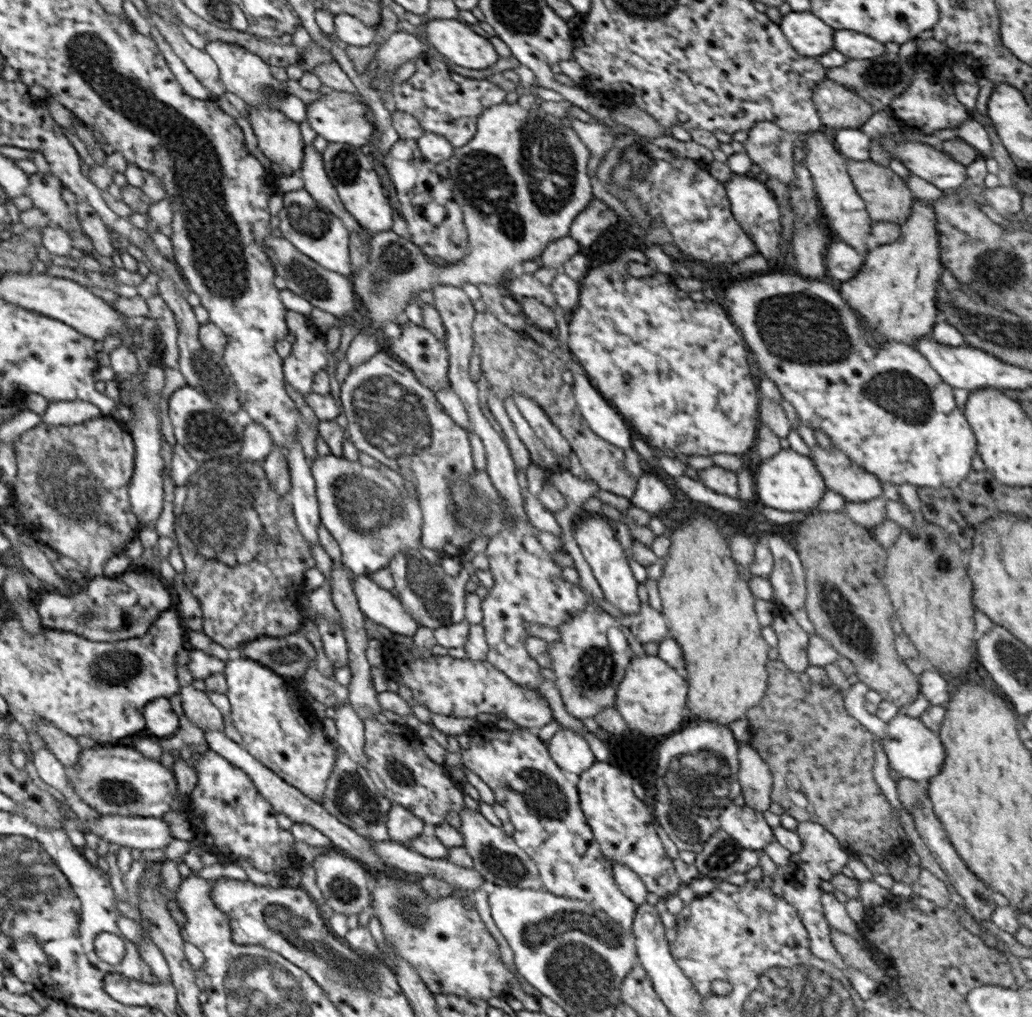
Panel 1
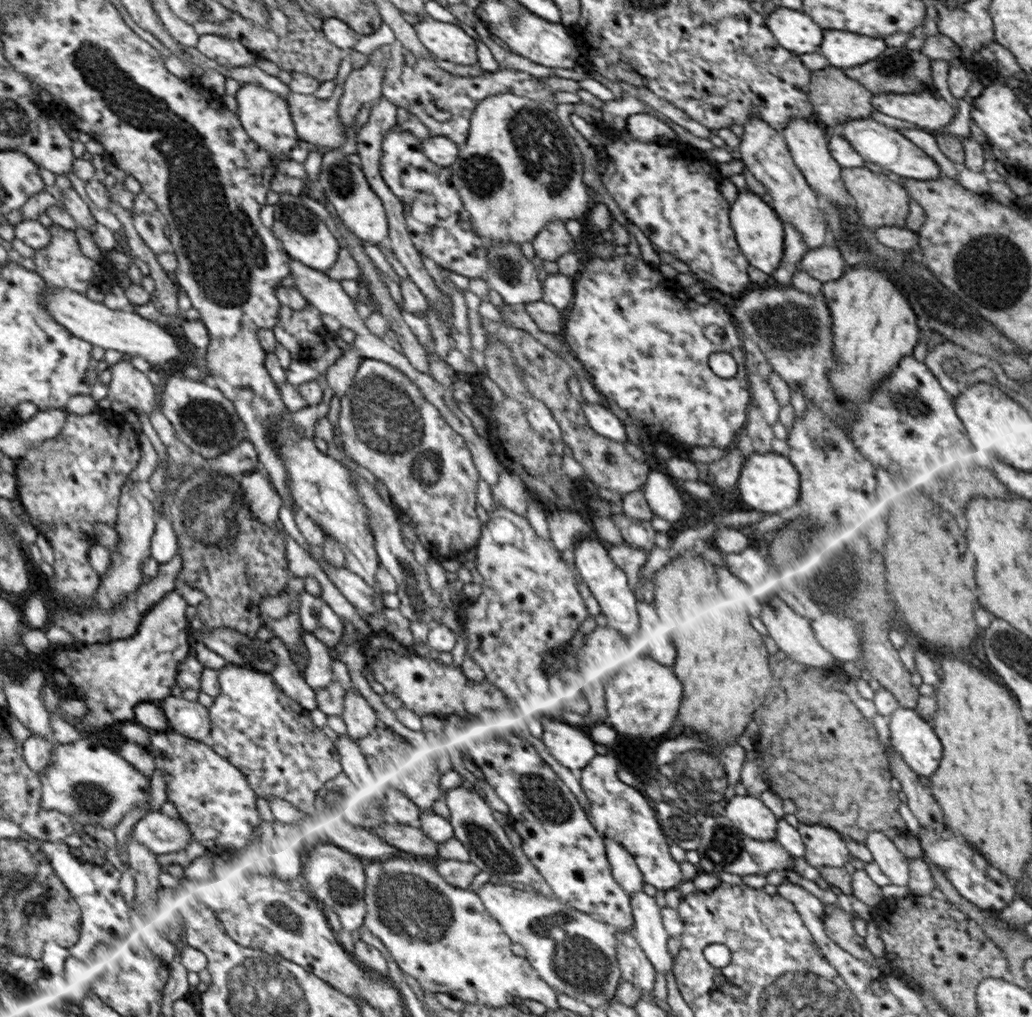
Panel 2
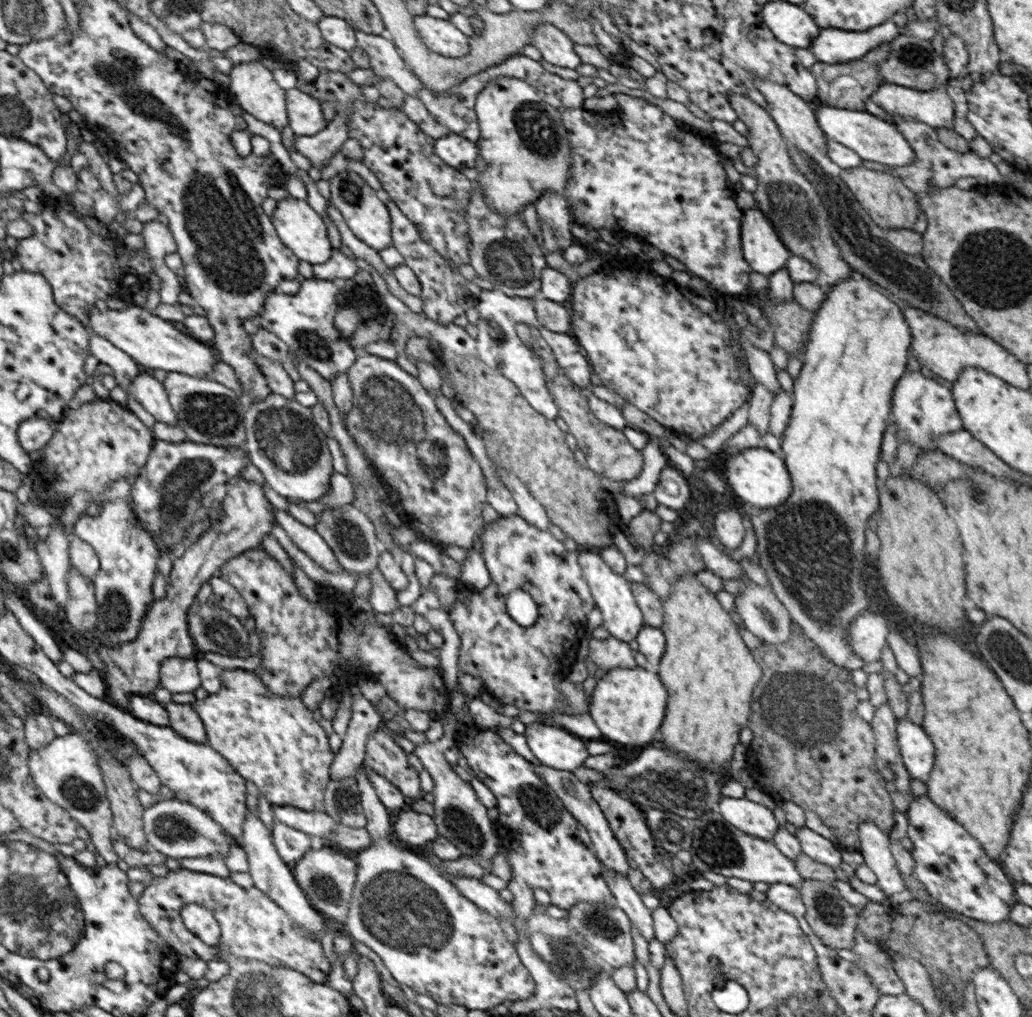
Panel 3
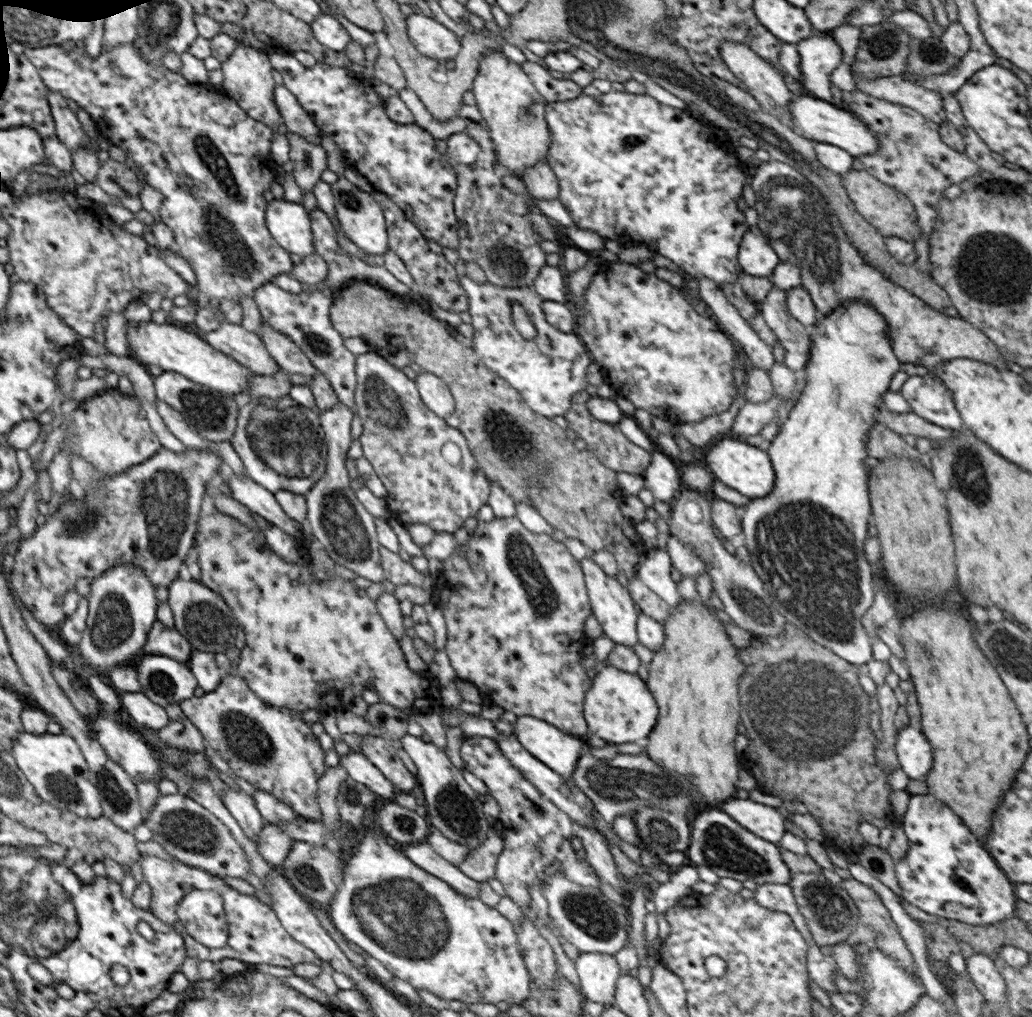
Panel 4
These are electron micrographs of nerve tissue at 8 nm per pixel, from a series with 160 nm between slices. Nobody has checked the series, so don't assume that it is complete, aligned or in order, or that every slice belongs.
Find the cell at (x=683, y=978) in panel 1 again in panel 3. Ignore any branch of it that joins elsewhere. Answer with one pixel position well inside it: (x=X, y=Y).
(x=626, y=899)

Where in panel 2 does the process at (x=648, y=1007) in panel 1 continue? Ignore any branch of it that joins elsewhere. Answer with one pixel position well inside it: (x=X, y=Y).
(x=635, y=967)

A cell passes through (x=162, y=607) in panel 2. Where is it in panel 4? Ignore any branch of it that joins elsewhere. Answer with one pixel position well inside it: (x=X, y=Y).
(x=161, y=641)

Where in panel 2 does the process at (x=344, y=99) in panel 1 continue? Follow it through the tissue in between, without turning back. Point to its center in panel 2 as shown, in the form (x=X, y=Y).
(x=316, y=119)

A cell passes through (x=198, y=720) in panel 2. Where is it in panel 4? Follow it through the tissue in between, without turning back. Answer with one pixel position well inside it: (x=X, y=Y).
(x=181, y=733)

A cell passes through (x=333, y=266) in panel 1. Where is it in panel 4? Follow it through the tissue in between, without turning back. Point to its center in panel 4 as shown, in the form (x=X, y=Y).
(x=290, y=223)

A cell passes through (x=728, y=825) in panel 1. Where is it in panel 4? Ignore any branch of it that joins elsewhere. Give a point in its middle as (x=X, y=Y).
(x=767, y=822)

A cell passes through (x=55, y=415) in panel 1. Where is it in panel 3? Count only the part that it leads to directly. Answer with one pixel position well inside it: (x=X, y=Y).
(x=34, y=434)

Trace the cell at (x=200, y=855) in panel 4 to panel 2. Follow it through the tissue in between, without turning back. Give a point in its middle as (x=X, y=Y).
(x=162, y=835)

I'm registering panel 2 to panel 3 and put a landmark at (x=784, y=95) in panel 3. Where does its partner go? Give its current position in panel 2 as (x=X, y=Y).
(x=780, y=97)

